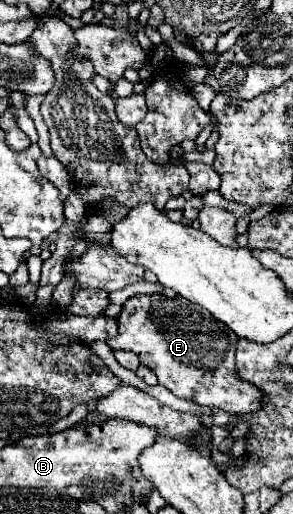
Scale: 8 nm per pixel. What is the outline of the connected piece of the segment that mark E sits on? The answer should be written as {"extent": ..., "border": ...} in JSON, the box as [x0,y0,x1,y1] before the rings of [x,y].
{"extent":[107,292,265,414],"border":[[[169,292],[133,296],[125,302],[117,322],[119,334],[109,338],[107,344],[113,350],[135,352],[141,364],[157,374],[159,384],[169,388],[177,398],[191,400],[199,406],[221,408],[229,414],[259,412],[265,404],[265,394],[257,386],[233,374],[235,344],[239,338],[201,306]]]}

